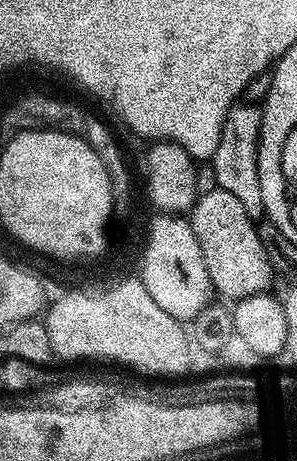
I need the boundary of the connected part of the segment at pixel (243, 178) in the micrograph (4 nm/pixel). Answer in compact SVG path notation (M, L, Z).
M252 102L237 103L228 112L226 122L222 126L222 138L218 142L218 150L213 154L210 165L217 175L217 186L222 190L230 190L242 206L254 218L265 215L262 200L261 183L258 176L259 146L264 130L264 110Z

